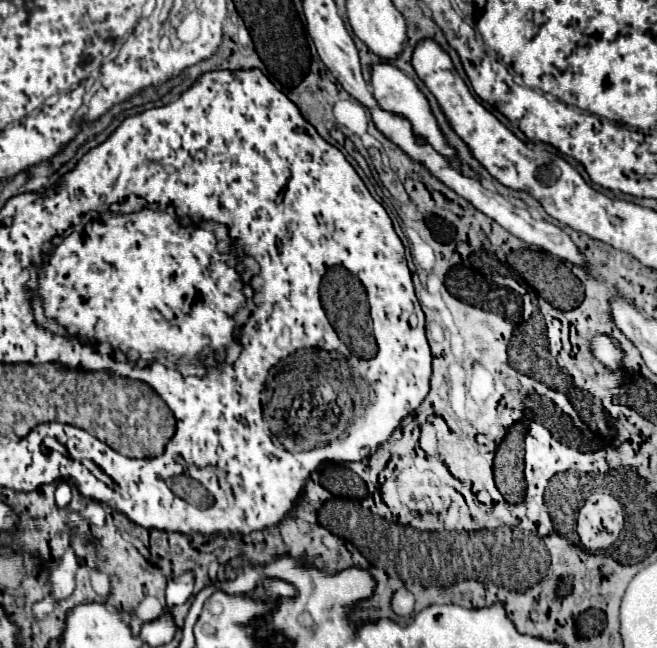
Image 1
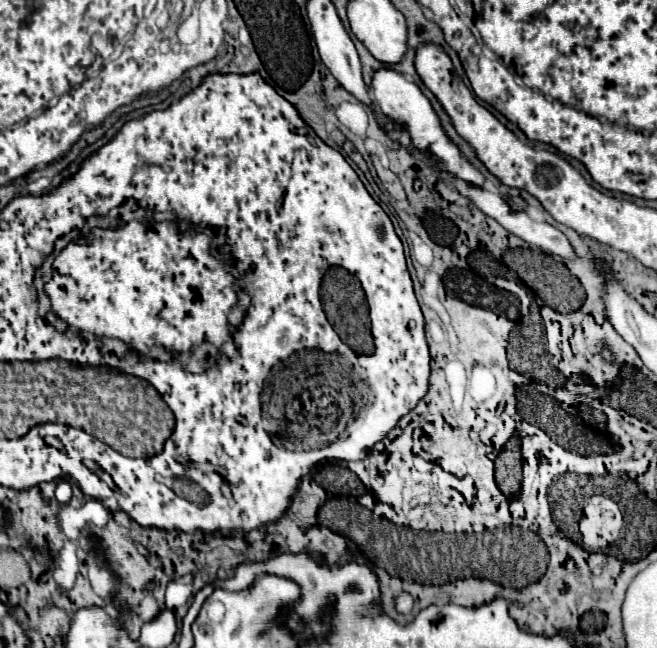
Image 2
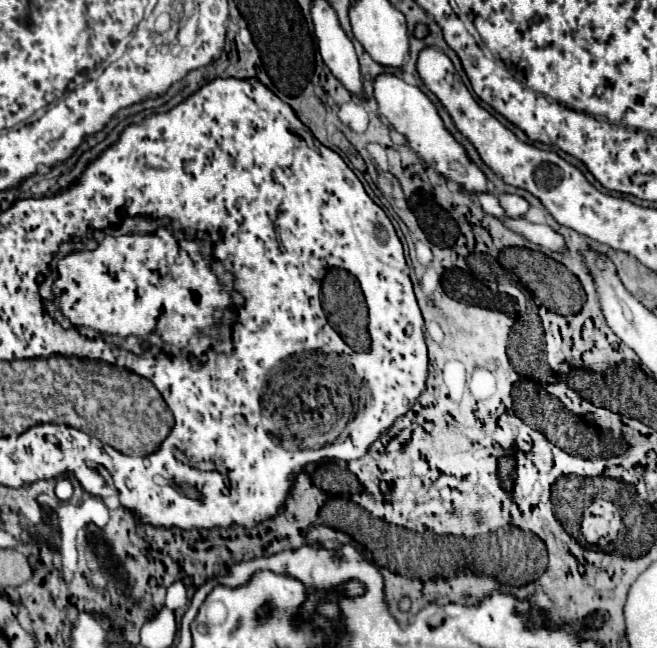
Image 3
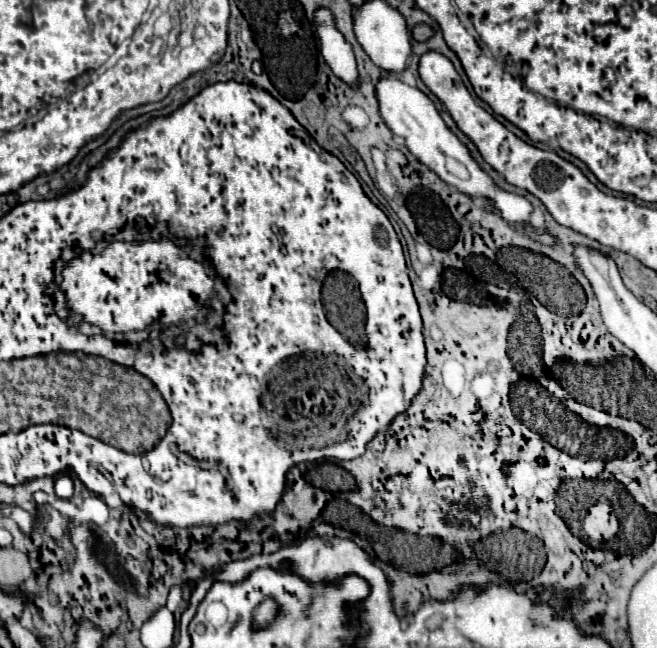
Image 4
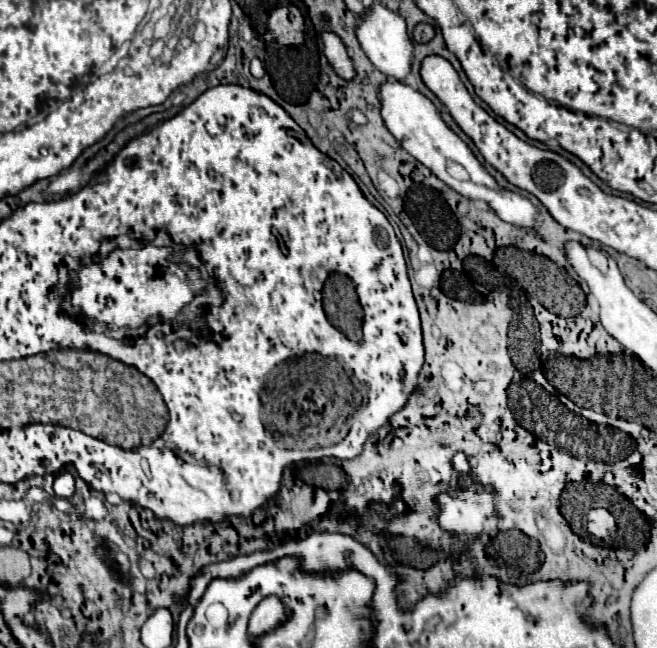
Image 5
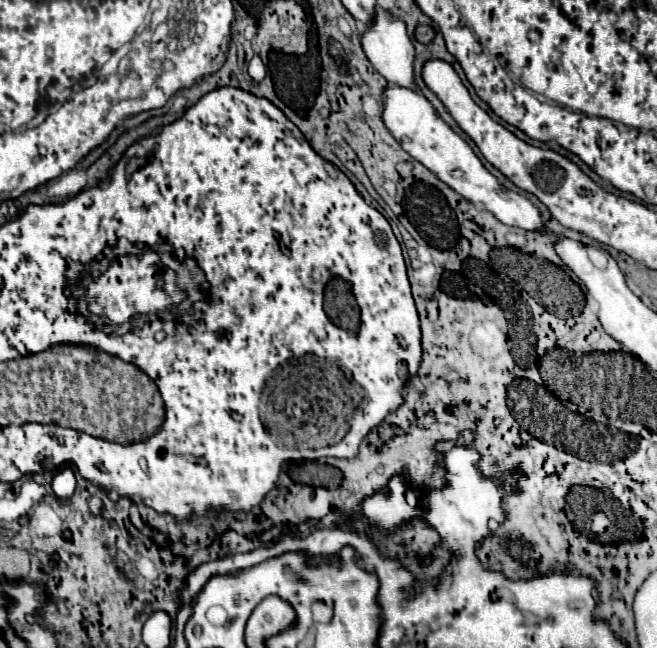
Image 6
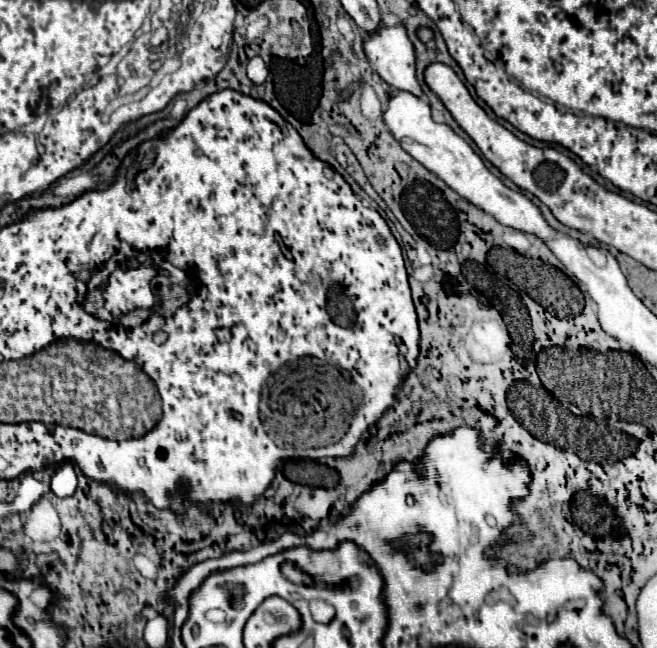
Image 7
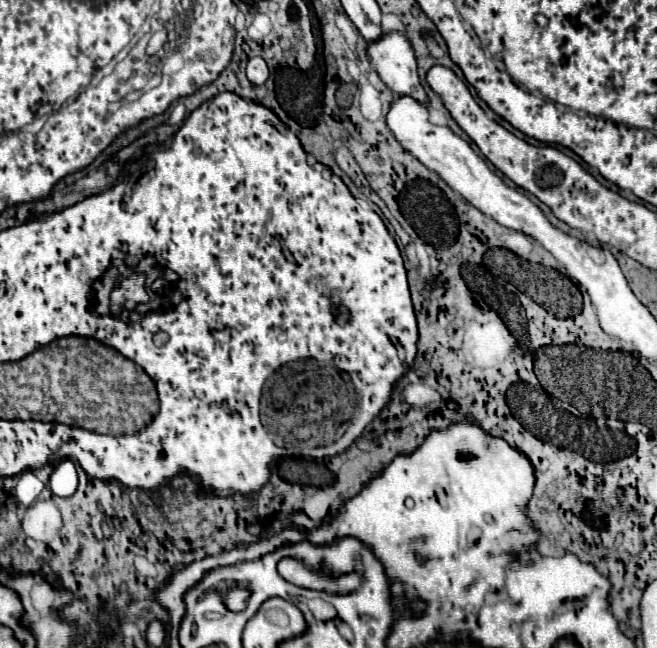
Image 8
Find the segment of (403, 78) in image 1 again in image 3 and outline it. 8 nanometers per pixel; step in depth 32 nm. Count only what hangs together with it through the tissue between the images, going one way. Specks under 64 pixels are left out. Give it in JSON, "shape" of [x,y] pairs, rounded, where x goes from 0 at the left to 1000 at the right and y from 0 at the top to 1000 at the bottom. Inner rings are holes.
{"shape":[[[581,111],[569,123],[569,154],[575,157],[575,173],[591,191],[618,210],[621,225],[639,238],[667,269],[673,269],[679,278],[691,278],[712,296],[740,296],[740,272],[734,262],[718,253],[706,235],[706,228],[688,213],[688,207],[676,198],[661,160],[651,154],[651,148],[627,130],[618,130],[606,114]]]}

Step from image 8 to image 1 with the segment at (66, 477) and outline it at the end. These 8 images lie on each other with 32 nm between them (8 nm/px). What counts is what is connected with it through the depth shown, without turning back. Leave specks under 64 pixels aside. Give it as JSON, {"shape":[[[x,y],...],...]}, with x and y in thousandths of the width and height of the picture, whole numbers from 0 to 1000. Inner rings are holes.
{"shape":[[[91,744],[85,753],[85,781],[100,784],[107,778],[107,750],[100,744]]]}

